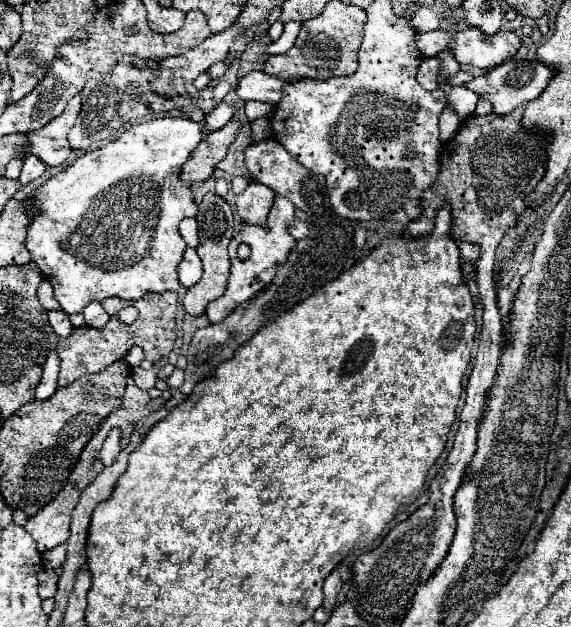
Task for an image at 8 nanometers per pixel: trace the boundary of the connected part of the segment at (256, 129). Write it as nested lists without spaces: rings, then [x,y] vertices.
[[[258,119],[258,121],[254,121],[254,123],[252,123],[252,137],[254,137],[256,141],[264,139],[264,137],[268,135],[268,125],[270,125],[268,119]]]

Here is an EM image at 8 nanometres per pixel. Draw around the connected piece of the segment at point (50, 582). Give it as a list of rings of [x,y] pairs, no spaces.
[[[40,569],[38,573],[38,581],[40,581],[40,597],[54,597],[56,593],[56,583],[58,583],[58,575],[54,569]]]

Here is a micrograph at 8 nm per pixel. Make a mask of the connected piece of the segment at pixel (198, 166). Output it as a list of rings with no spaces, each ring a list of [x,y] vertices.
[[[232,119],[220,131],[212,133],[208,141],[202,141],[202,145],[198,145],[194,153],[188,157],[188,161],[182,165],[180,179],[188,185],[196,185],[210,179],[214,173],[214,167],[226,157],[226,151],[230,143],[236,139],[238,131],[240,131],[240,125],[236,119]]]

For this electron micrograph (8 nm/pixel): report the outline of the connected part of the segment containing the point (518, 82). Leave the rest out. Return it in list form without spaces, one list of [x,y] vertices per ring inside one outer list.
[[[506,61],[502,65],[496,65],[488,73],[474,77],[470,83],[466,83],[468,89],[472,89],[480,99],[488,99],[492,103],[494,115],[506,115],[512,113],[518,105],[526,105],[528,101],[534,101],[540,97],[540,93],[546,89],[552,73],[538,61]]]

